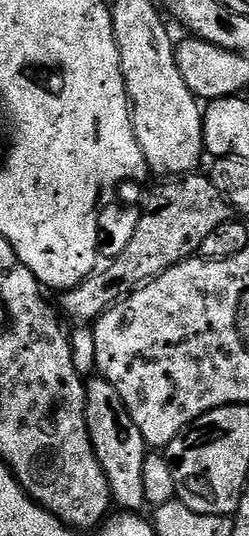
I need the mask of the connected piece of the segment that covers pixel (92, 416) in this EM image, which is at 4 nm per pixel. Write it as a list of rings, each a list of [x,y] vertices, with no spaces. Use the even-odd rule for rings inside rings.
[[[92,378],[87,381],[84,394],[84,419],[88,422],[88,437],[92,440],[92,449],[96,452],[96,461],[100,463],[106,478],[108,488],[112,491],[112,499],[117,505],[121,504],[124,510],[140,510],[145,507],[144,491],[142,490],[142,466],[146,455],[146,445],[138,426],[130,418],[124,408],[122,398],[110,386],[110,382],[103,378]]]

